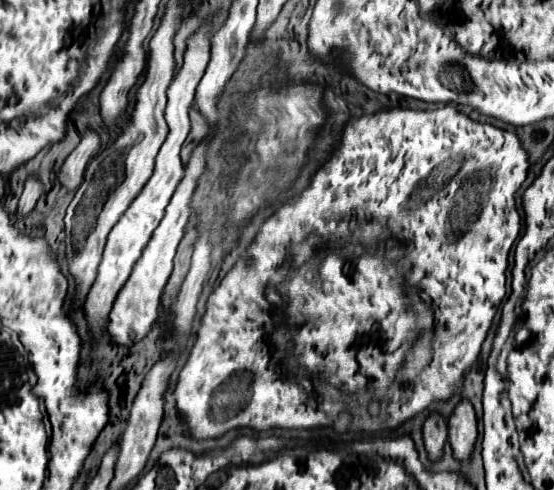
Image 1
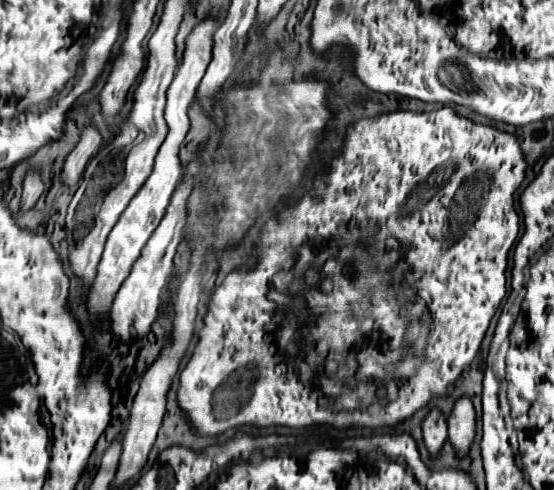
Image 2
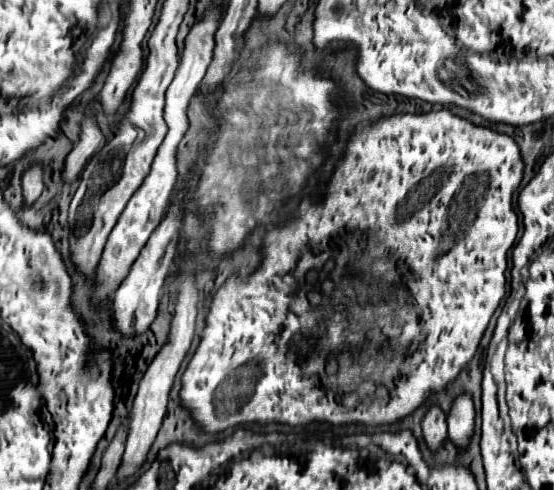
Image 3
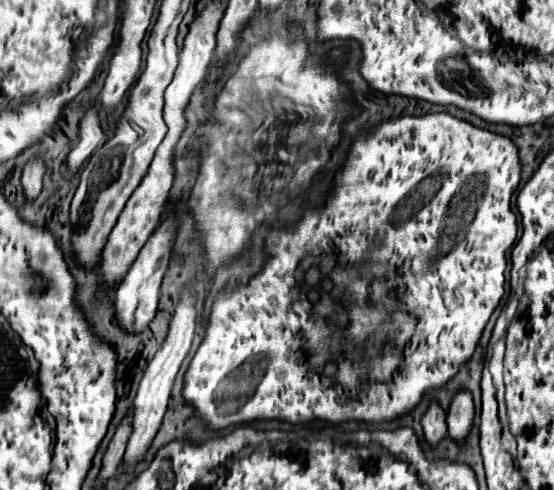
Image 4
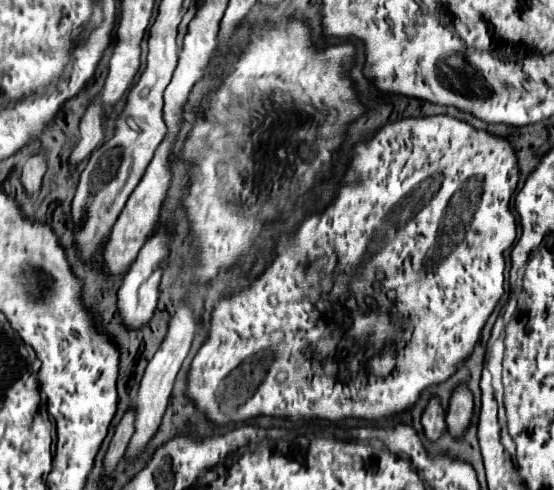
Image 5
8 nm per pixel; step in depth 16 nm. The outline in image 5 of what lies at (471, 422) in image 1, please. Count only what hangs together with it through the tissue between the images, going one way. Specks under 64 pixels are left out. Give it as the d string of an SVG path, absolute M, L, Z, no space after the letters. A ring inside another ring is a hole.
M458 384L452 392L450 404L448 404L448 412L446 412L446 424L448 424L448 432L454 436L464 434L470 416L472 416L472 392L468 390L466 384Z

